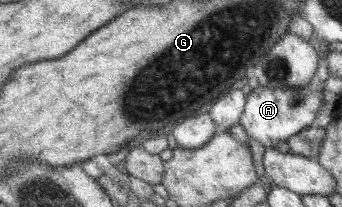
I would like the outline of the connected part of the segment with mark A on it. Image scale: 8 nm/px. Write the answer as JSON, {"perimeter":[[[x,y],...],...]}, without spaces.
{"perimeter":[[[313,75],[305,86],[297,88],[255,87],[246,96],[238,123],[247,132],[249,138],[257,140],[264,148],[276,148],[279,142],[286,142],[289,137],[306,129],[317,117],[317,112],[323,105],[323,86],[324,82]]]}

